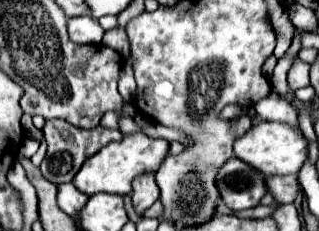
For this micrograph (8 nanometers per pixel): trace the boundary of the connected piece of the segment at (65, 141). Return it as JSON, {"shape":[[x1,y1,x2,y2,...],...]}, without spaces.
{"shape":[[46,119,42,131,44,131,44,137,46,137,46,143,48,143,48,153,46,153,46,159,42,161,40,169,42,169,42,175,56,185,72,181,74,175,80,171,82,163,88,157,98,153,110,141,122,139,122,133,118,129,106,129,106,127,100,127,100,125,94,127,94,129,78,129,64,119]]}

